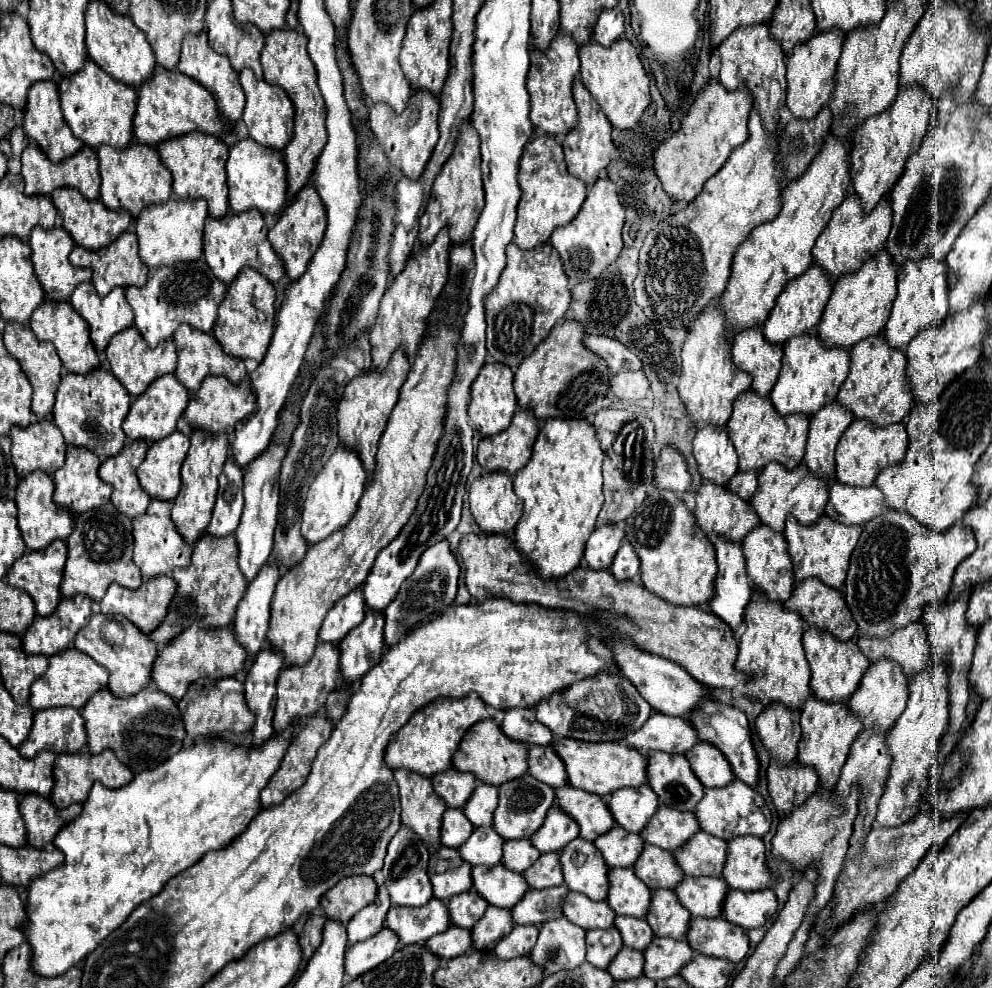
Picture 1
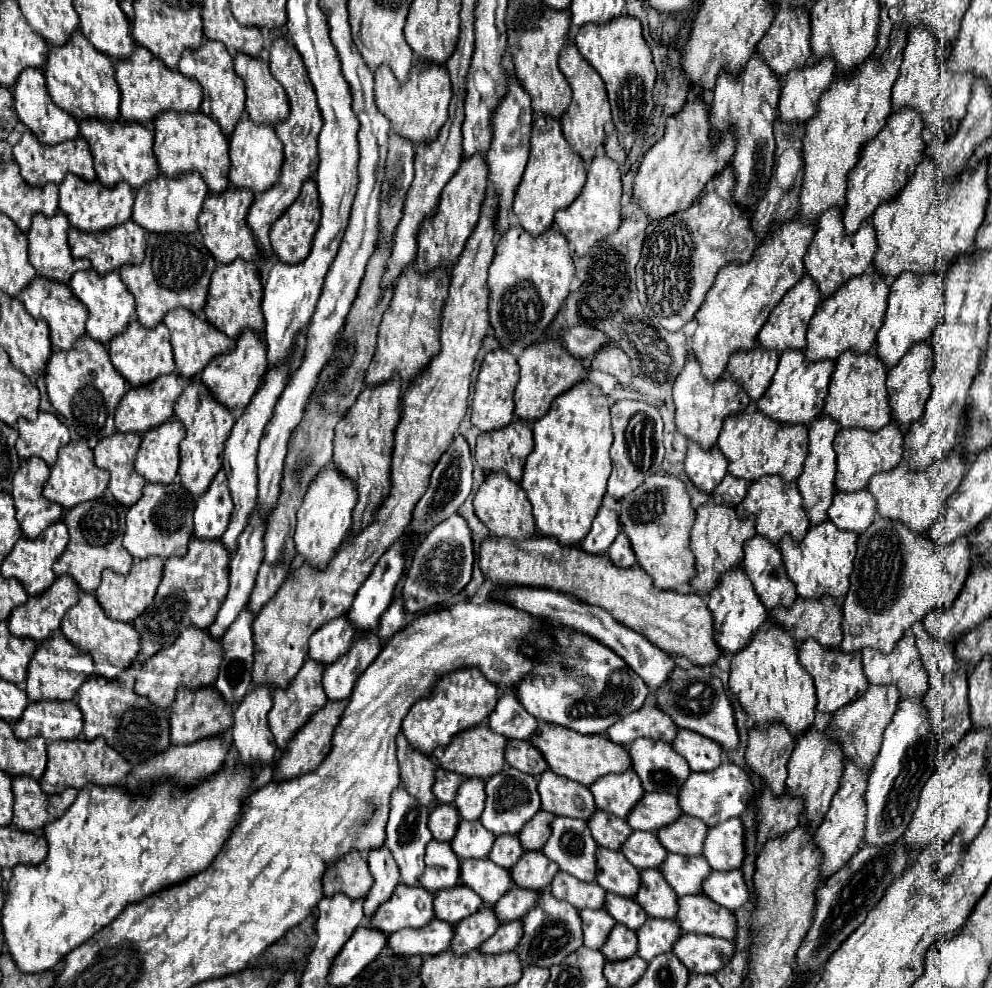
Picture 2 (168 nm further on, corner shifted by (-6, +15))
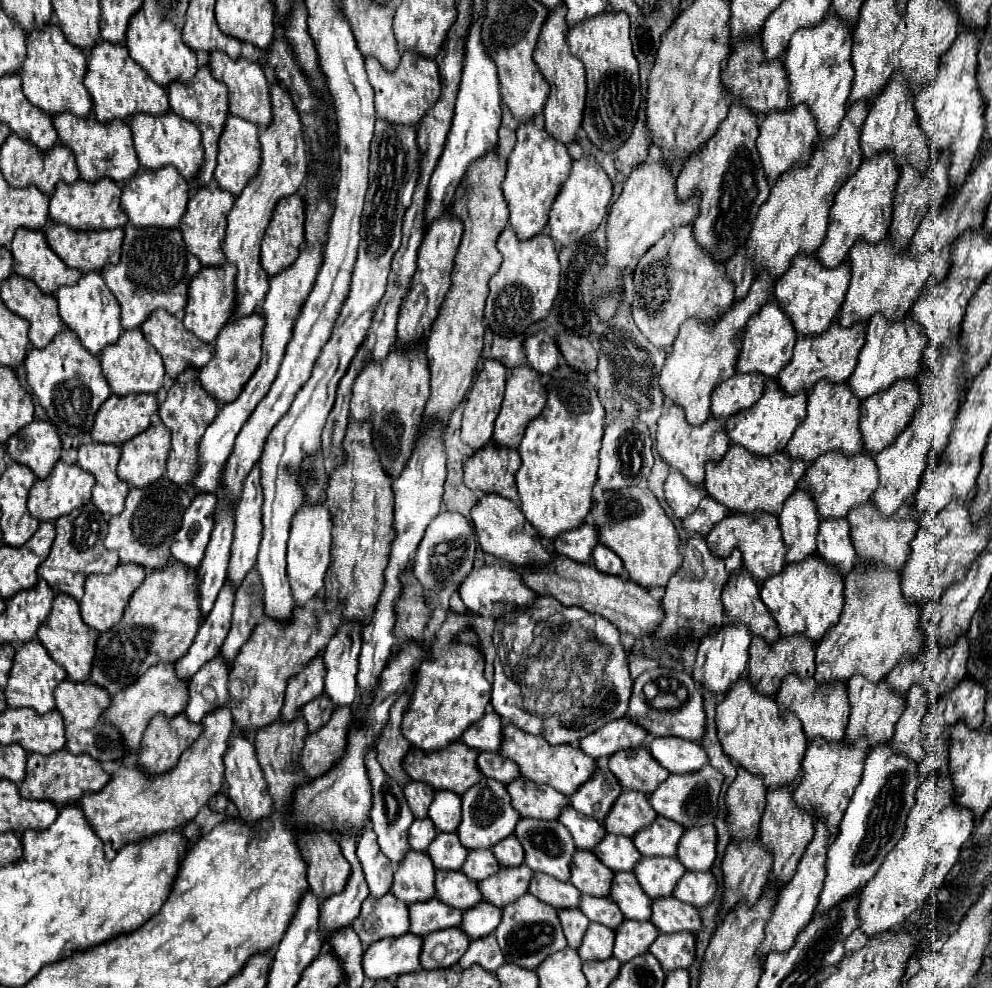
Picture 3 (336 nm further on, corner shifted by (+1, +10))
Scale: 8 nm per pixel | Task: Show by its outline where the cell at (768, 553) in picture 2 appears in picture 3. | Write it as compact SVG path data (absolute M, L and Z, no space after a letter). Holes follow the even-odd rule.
M742 570L740 574L734 574L734 582L722 590L722 604L724 614L728 618L728 624L738 626L744 624L752 636L764 638L768 644L774 644L780 634L774 626L774 618L770 618L770 612L766 606L762 606L758 584L754 584L754 578Z

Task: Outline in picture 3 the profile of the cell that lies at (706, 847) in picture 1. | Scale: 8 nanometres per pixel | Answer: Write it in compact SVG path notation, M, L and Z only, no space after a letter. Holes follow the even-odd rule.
M658 816L652 824L638 830L632 842L642 856L674 856L682 834L682 826Z

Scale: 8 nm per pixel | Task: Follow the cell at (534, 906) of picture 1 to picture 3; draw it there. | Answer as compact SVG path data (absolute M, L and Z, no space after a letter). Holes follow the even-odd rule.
M478 902L474 908L470 908L462 914L462 922L458 928L470 940L482 938L482 936L494 932L494 926L498 926L498 918L502 916L500 912L502 912L500 908L490 906L488 902Z

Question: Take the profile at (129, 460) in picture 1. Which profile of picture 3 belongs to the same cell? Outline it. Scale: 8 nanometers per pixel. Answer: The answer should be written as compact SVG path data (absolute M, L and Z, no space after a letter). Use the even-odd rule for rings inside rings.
M88 442L78 448L76 466L82 470L94 474L96 484L92 488L92 502L94 506L108 516L120 514L128 486L116 476L116 464L118 464L118 446L112 444L96 444Z

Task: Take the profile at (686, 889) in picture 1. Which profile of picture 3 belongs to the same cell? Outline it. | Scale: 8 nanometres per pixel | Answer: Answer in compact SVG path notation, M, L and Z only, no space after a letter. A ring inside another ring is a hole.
M642 856L632 870L650 898L672 896L672 890L686 872L686 868L676 858L646 858Z

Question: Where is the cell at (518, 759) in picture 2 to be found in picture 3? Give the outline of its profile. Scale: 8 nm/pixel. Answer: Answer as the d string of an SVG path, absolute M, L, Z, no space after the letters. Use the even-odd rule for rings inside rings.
M486 752L486 754L478 754L476 758L478 770L486 776L486 778L494 778L502 784L512 782L518 774L518 766L514 766L514 762L510 762L508 758L498 756L498 752Z

